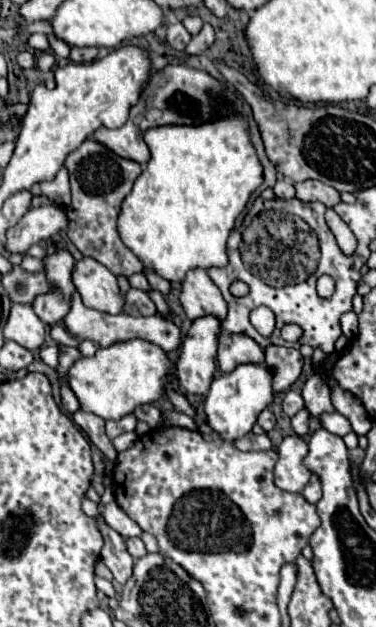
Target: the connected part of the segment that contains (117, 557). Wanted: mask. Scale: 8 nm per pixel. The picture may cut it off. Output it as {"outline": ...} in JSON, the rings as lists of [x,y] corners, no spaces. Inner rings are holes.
{"outline":[[[101,514],[95,516],[97,528],[101,530],[101,536],[105,540],[103,548],[101,548],[101,558],[107,564],[107,568],[113,572],[115,580],[119,584],[125,584],[131,578],[131,568],[133,568],[133,558],[129,556],[129,552],[125,550],[125,542],[123,538],[103,520]]]}

